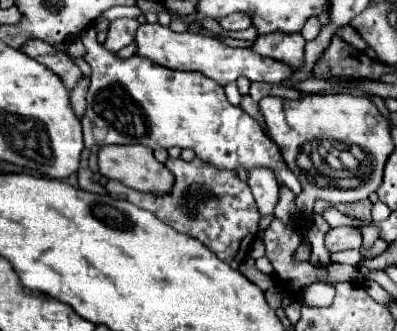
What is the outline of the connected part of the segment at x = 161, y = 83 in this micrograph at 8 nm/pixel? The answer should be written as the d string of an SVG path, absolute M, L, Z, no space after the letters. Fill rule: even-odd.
M88 26L80 32L80 40L86 46L86 62L92 66L90 76L90 88L88 88L88 108L86 118L82 118L86 148L92 144L106 146L106 144L144 144L150 148L190 148L196 152L196 156L218 170L246 170L252 168L270 168L274 170L280 184L290 188L294 194L300 192L300 182L292 174L292 170L286 166L278 146L264 134L262 126L248 116L240 106L232 106L224 94L224 88L218 82L212 82L200 72L178 72L164 66L154 64L148 58L132 56L128 60L120 60L114 56L114 52L108 52L98 40L94 26Z

